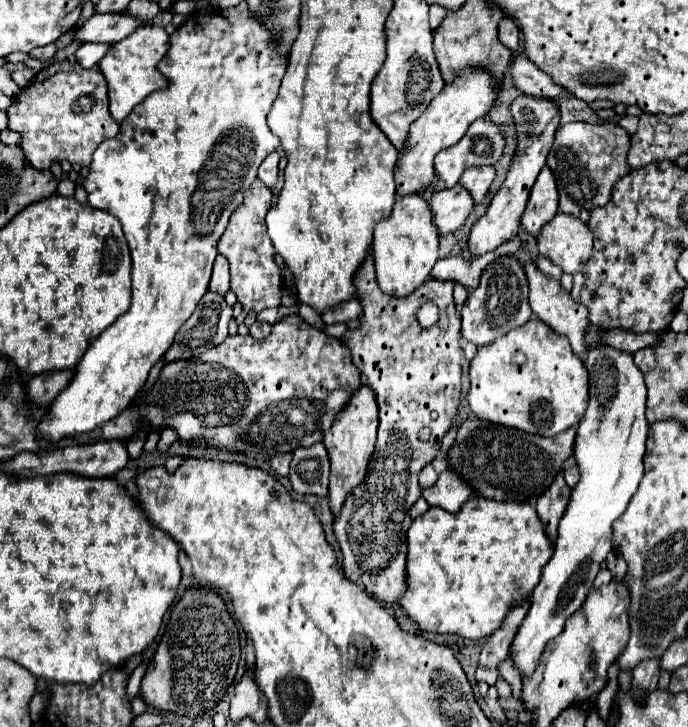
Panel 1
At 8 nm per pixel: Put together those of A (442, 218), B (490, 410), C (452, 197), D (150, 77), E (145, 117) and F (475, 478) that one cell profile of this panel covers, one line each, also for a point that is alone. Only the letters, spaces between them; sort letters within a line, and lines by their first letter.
A C
B
D
E
F

